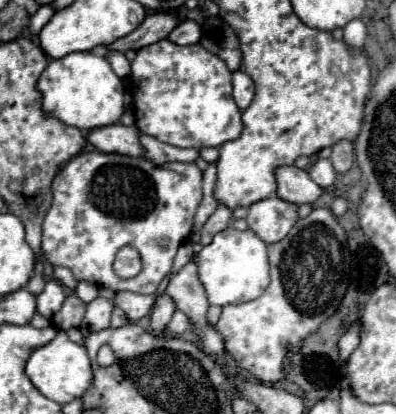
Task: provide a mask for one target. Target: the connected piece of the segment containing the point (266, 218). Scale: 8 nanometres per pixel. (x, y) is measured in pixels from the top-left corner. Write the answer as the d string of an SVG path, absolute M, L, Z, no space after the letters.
M267 197L249 205L247 225L265 243L281 241L297 223L297 205L279 197Z

